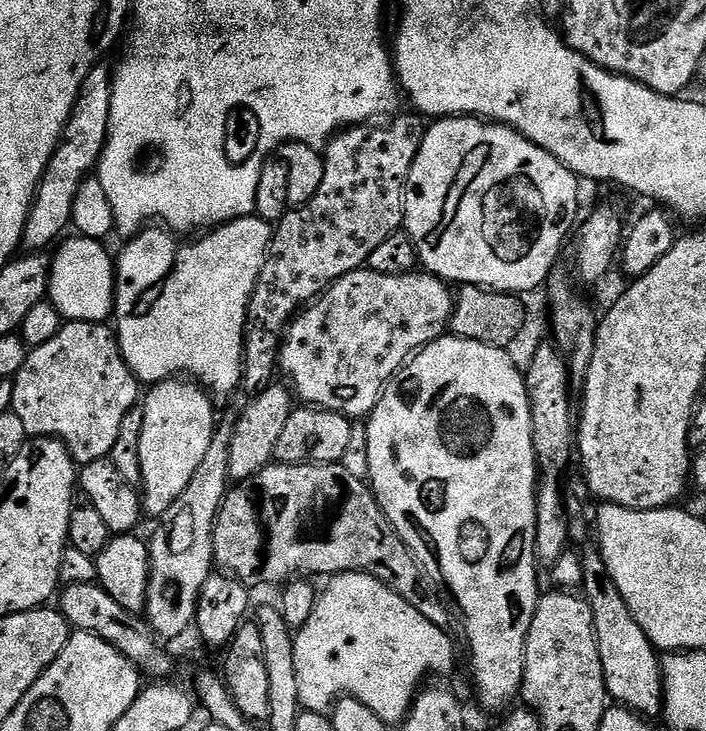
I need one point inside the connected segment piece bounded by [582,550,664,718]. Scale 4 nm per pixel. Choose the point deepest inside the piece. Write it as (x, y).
(633, 676)

